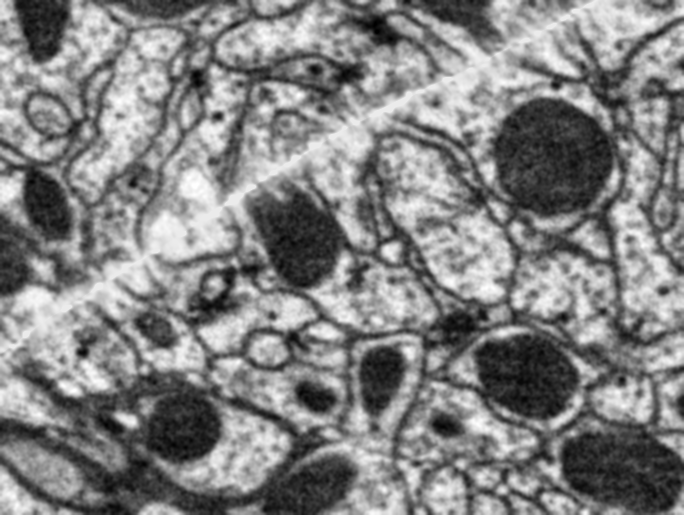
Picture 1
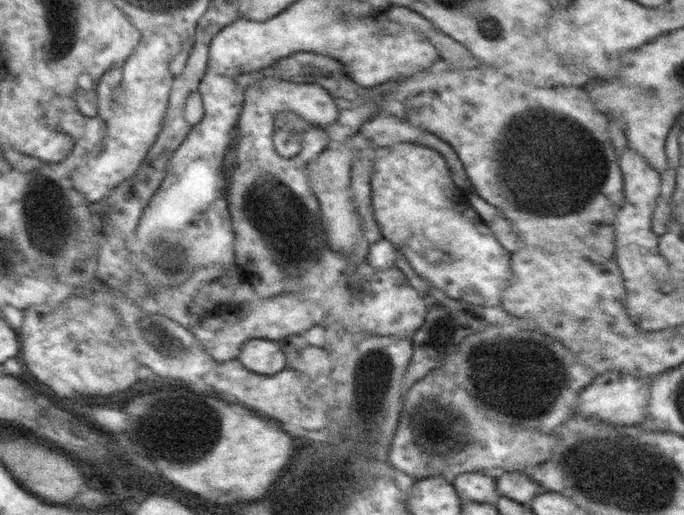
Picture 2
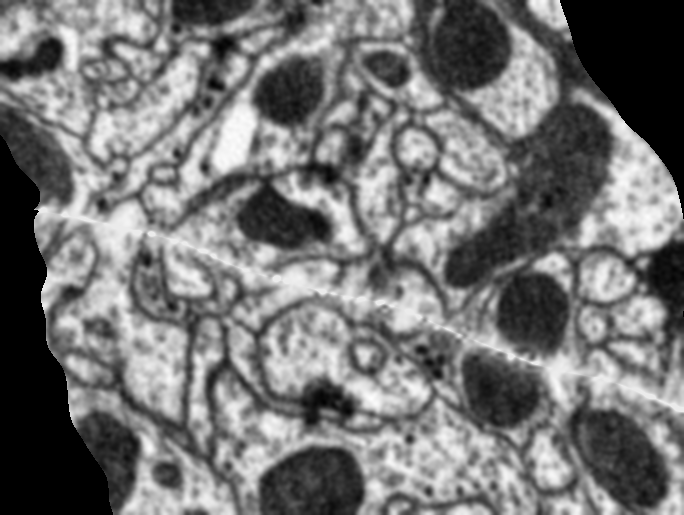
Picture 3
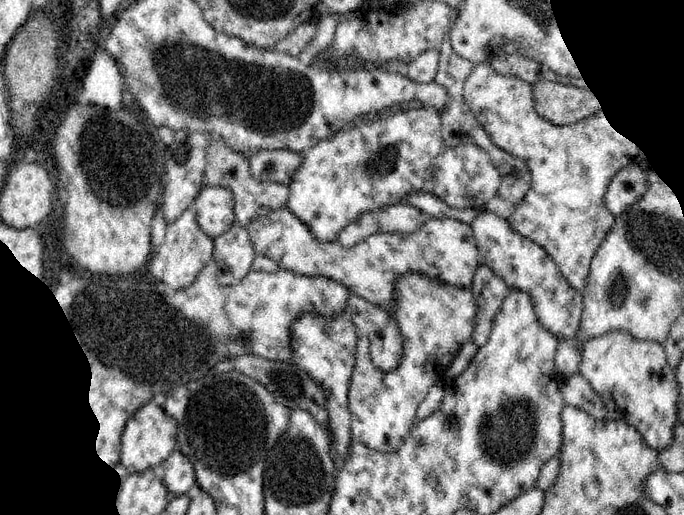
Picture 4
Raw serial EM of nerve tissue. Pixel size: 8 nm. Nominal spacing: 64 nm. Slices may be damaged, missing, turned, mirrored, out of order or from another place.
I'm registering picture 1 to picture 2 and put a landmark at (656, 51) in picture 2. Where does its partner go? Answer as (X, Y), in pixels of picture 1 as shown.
(657, 43)

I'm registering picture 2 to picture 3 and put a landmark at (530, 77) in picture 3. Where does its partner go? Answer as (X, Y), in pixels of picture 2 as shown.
(231, 475)

